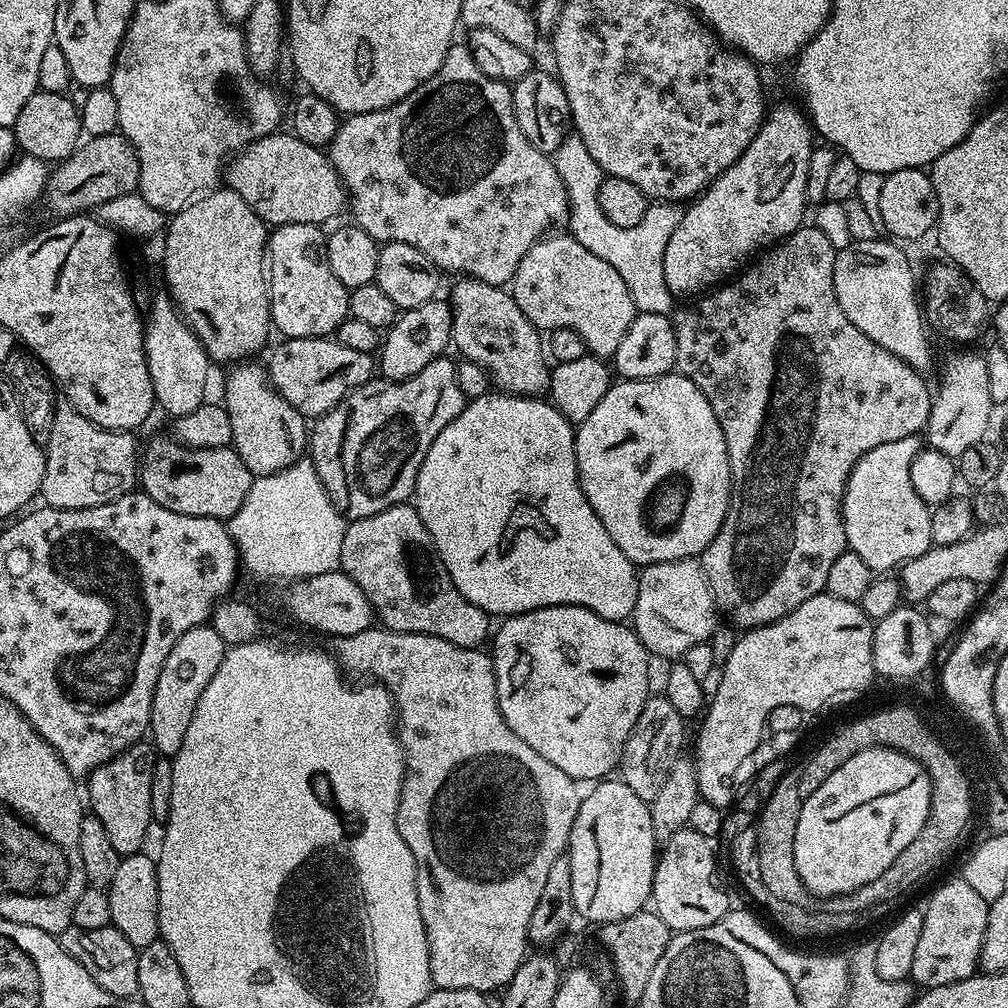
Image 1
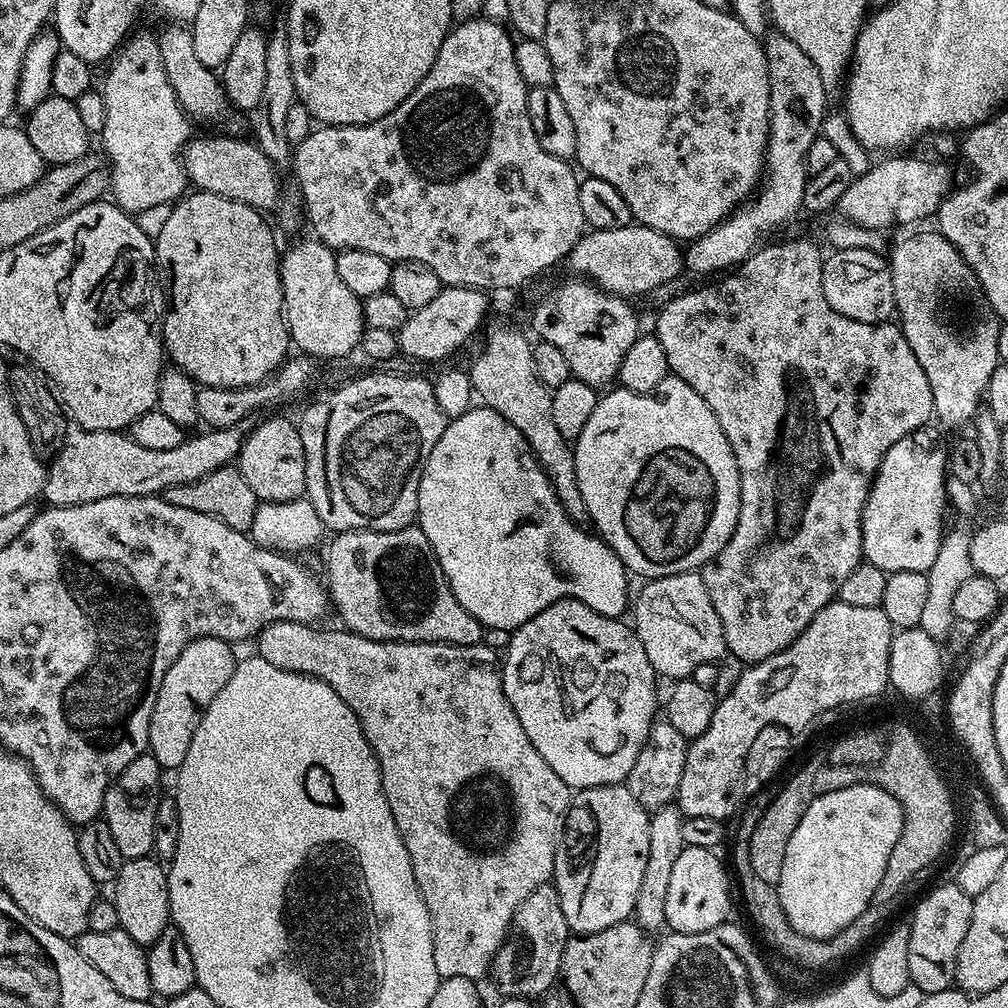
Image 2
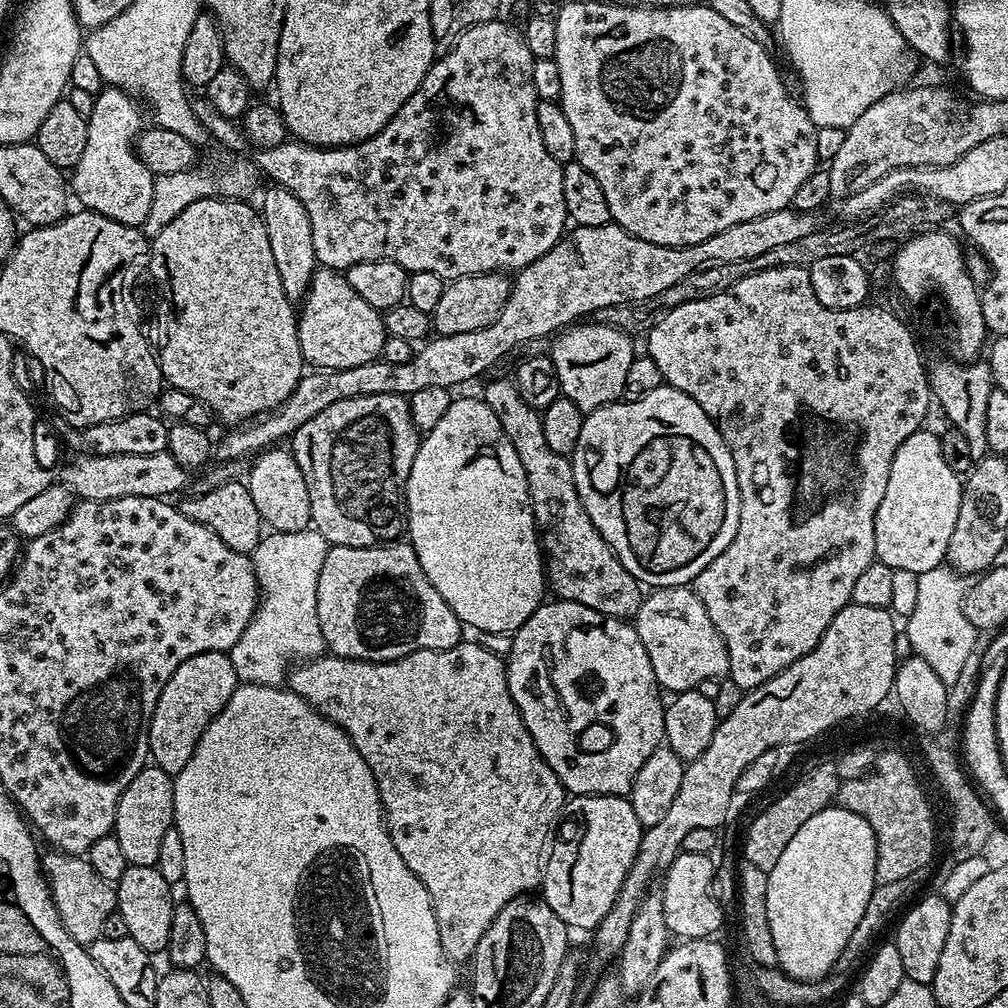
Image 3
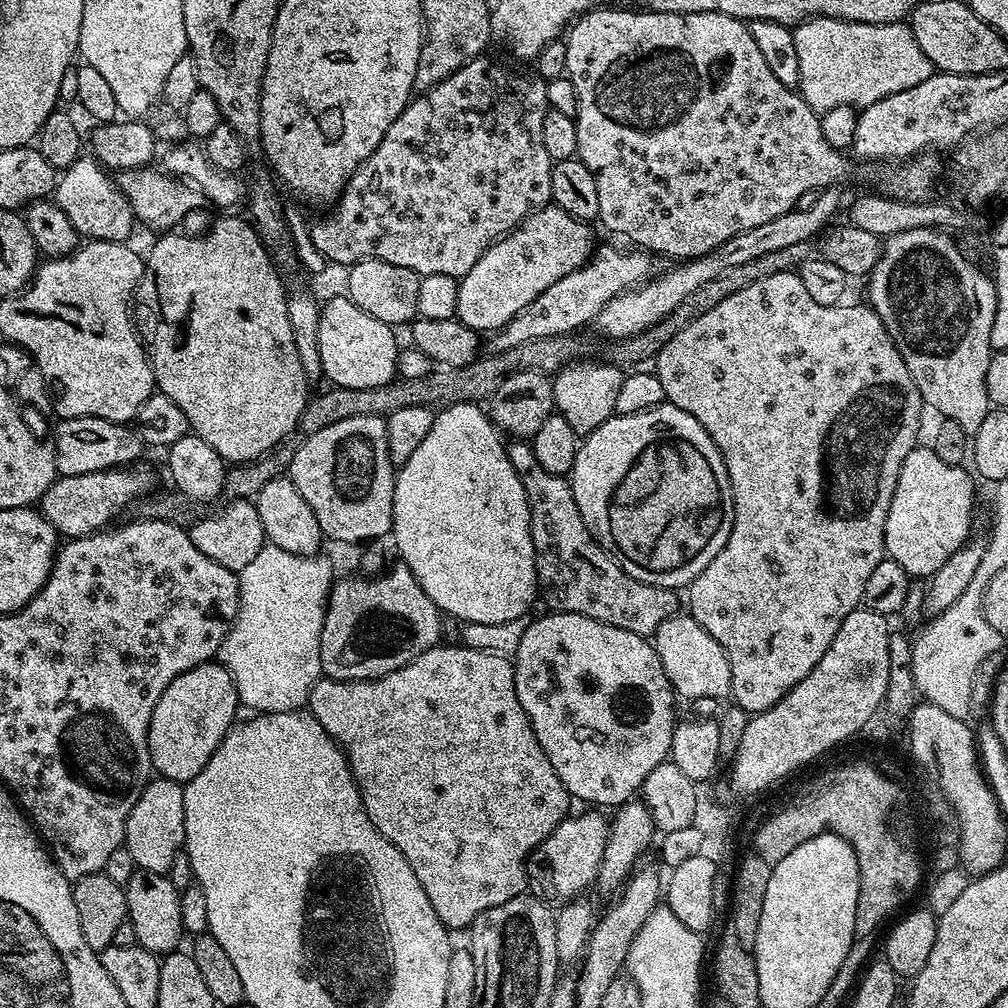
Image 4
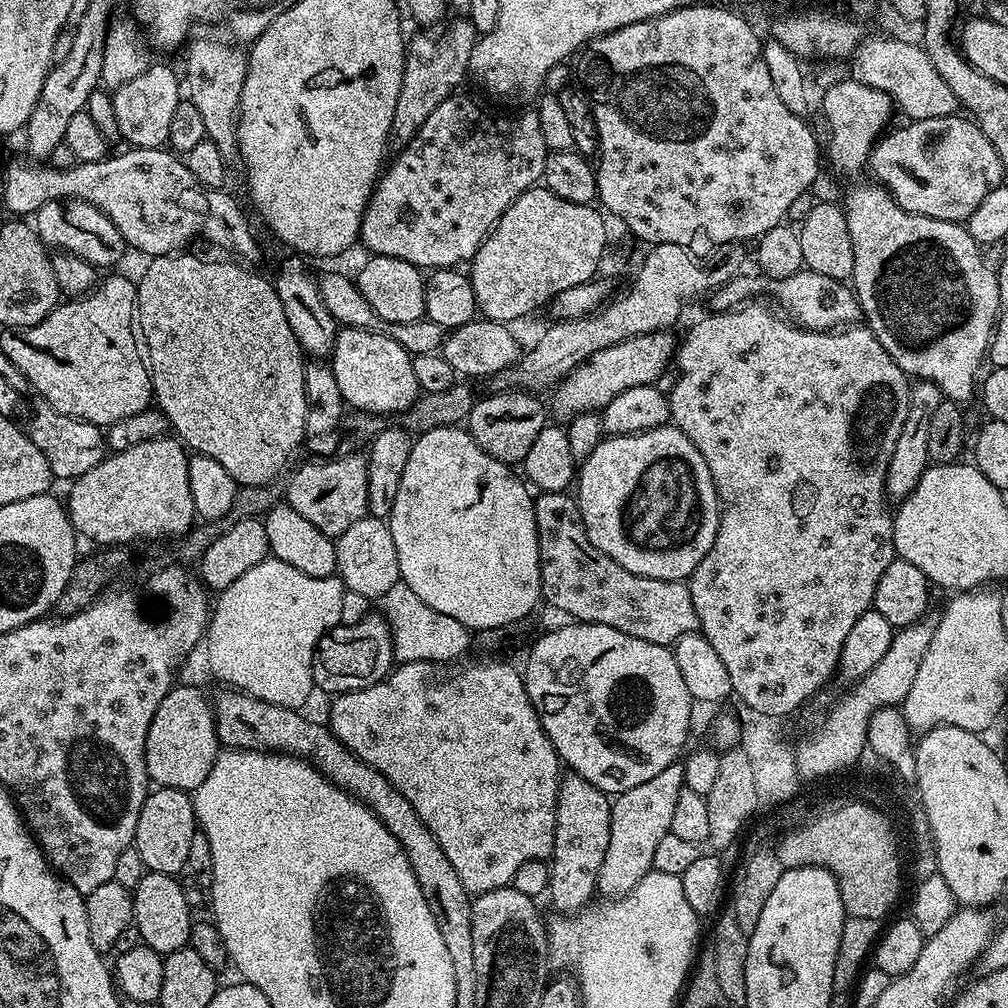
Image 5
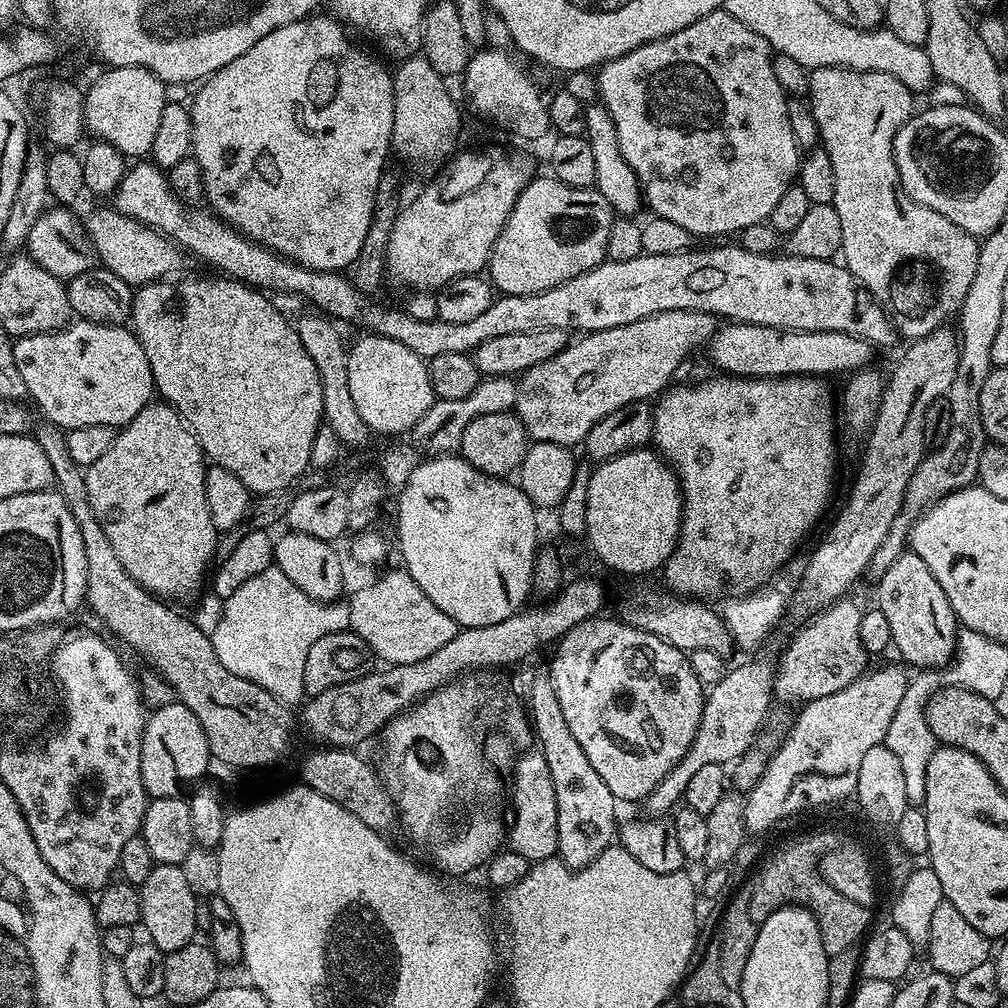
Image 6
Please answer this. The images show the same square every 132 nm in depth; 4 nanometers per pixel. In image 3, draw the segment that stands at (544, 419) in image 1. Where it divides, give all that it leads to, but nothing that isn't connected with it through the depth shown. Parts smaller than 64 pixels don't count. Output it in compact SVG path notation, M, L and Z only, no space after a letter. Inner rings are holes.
M453 399L450 410L442 414L438 426L434 430L423 433L420 449L414 458L414 466L410 466L410 478L406 482L404 491L404 506L406 509L406 540L411 544L414 554L418 554L418 562L422 562L422 570L426 570L426 578L434 582L434 590L446 598L446 606L454 610L460 619L461 625L477 628L480 632L508 632L515 634L519 628L534 614L536 607L542 603L546 596L546 573L544 570L544 553L540 546L540 534L536 530L536 519L532 513L530 490L528 489L528 475L522 470L522 461L514 451L510 438L506 438L506 430L502 430L502 422L486 406L483 399L460 400Z

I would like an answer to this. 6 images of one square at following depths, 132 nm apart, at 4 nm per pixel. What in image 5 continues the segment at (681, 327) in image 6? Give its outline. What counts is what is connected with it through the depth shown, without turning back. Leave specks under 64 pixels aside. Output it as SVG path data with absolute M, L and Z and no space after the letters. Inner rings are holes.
M668 330L642 334L590 354L555 385L557 414L571 418L578 412L603 410L610 398L618 398L618 394L630 390L630 386L656 384L659 376L673 363L678 347L677 337L671 334Z

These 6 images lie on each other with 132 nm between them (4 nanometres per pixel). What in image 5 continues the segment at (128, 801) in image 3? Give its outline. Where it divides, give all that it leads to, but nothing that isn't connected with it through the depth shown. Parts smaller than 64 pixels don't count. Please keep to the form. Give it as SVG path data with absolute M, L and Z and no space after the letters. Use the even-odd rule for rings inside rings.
M156 786L149 791L146 802L142 802L142 814L138 814L134 846L147 871L179 877L187 869L190 842L197 830L196 811L191 795L182 788Z

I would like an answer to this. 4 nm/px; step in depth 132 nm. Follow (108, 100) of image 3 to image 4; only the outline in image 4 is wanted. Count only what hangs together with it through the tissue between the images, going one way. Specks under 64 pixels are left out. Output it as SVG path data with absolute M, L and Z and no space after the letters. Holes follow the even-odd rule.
M81 155L55 181L54 203L74 222L74 230L88 240L105 240L106 242L124 242L132 232L134 217L130 202L122 194L119 183L108 176L103 164L91 155Z

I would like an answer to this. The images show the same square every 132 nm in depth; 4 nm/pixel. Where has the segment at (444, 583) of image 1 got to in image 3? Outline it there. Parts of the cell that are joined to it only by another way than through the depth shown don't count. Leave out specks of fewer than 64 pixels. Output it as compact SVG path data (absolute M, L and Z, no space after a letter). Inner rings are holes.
M389 542L374 546L332 546L326 554L326 562L322 562L322 574L318 574L318 626L322 626L322 638L325 649L333 656L350 658L351 660L369 660L370 662L386 662L397 660L406 654L414 654L418 650L450 650L462 643L462 625L460 619L446 606L446 598L434 590L434 582L426 578L426 570L422 570L422 562L418 562L418 554L414 554L411 544L407 542Z

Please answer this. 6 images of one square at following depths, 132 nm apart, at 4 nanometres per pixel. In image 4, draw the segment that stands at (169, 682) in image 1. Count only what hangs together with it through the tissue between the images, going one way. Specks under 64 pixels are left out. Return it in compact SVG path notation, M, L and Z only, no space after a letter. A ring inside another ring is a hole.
M199 664L186 670L186 674L178 674L178 678L174 678L174 682L162 690L162 698L158 698L158 706L154 706L154 714L150 718L148 749L153 769L165 780L177 780L183 785L195 781L196 776L202 774L202 766L212 760L214 750L220 749L220 744L228 737L228 731L237 723L236 708L240 707L234 678L230 678L223 664Z

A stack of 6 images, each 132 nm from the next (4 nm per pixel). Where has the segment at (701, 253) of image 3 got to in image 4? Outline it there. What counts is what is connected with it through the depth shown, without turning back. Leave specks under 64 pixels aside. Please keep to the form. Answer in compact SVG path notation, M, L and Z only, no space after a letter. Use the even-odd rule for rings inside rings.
M597 247L581 268L566 274L566 278L558 278L558 282L554 282L554 286L550 286L550 290L542 290L542 294L538 294L538 298L534 298L534 302L530 302L530 306L526 306L526 310L522 310L503 330L495 333L491 337L491 351L510 350L514 346L522 346L522 342L530 342L534 338L567 336L583 329L580 328L583 324L591 325L595 321L596 315L602 310L602 306L606 306L606 302L610 302L610 298L628 292L632 288L639 288L652 279L654 275L653 257L643 250L628 251L632 252L623 252L620 248Z

